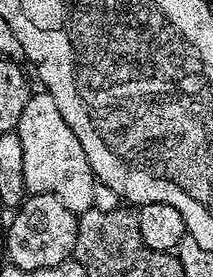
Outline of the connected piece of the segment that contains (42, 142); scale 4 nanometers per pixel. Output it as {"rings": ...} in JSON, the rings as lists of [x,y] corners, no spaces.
{"rings":[[[47,93],[30,94],[23,109],[23,117],[17,122],[19,145],[23,145],[23,181],[29,195],[54,195],[75,212],[88,211],[93,206],[97,180],[79,137],[71,133],[71,125],[63,121],[59,105]]]}

